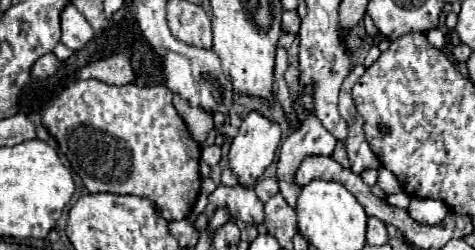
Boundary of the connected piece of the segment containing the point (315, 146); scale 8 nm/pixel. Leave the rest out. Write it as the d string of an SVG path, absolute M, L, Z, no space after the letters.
M310 115L306 121L302 121L300 129L294 131L280 149L280 161L278 161L278 183L280 193L290 203L290 207L296 207L296 199L300 193L300 187L292 181L296 167L306 155L332 155L336 147L336 137L332 137L320 121L316 121L314 115Z

